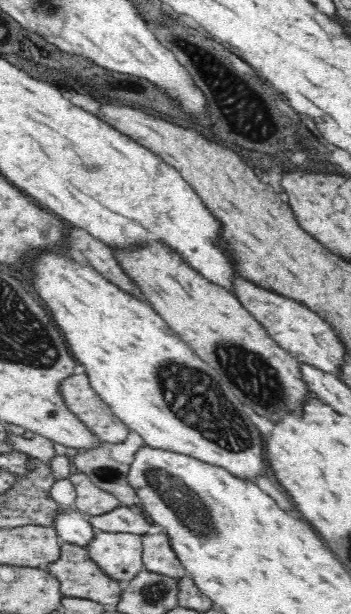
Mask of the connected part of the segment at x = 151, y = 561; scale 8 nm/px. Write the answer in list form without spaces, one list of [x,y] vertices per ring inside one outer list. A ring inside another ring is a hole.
[[[157,533],[140,537],[143,544],[142,562],[147,571],[177,580],[186,576],[185,568],[172,549],[167,534]]]

